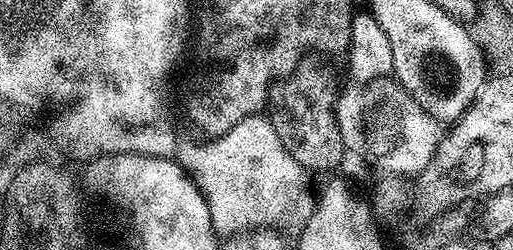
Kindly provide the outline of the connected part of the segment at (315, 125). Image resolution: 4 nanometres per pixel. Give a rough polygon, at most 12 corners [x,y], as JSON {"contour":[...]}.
{"contour":[[306,58],[275,80],[267,115],[309,174],[347,156],[337,76]]}

